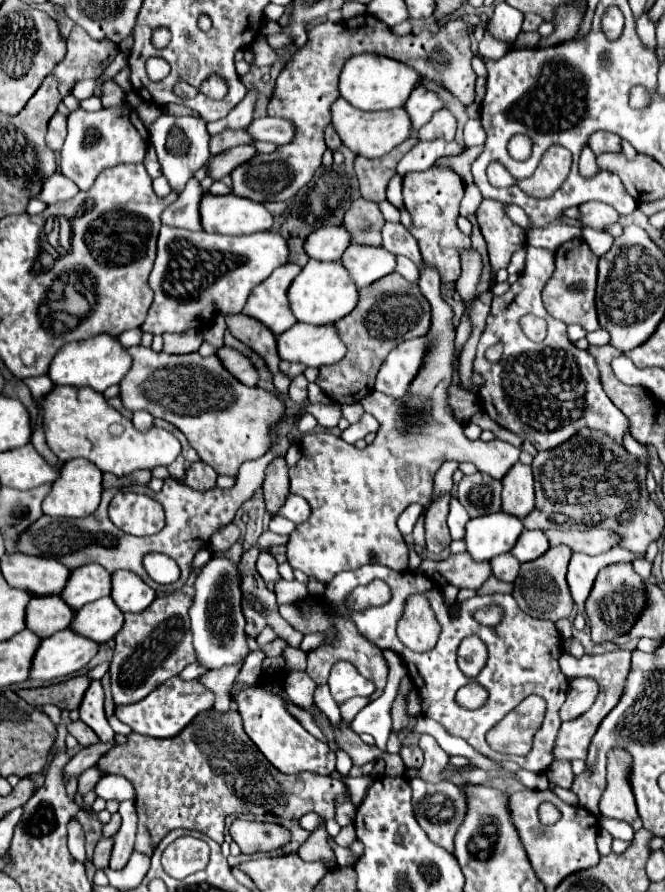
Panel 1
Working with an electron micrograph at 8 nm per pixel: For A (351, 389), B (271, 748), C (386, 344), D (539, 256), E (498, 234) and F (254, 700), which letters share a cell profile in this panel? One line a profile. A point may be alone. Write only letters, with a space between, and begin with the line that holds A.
A C
B F
D
E

